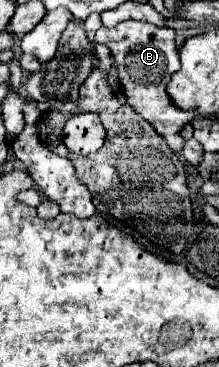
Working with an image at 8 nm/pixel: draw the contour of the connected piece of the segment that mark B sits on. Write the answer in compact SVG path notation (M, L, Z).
M126 20L112 28L102 26L96 30L96 42L108 46L112 52L112 58L118 68L120 90L126 94L128 104L144 120L148 120L156 128L156 132L166 138L168 146L180 156L184 140L178 136L178 132L182 130L182 126L194 122L194 118L198 118L198 112L182 112L182 108L174 108L174 104L170 104L170 96L166 96L166 84L170 82L170 76L180 68L174 38L176 38L174 28L138 20Z

